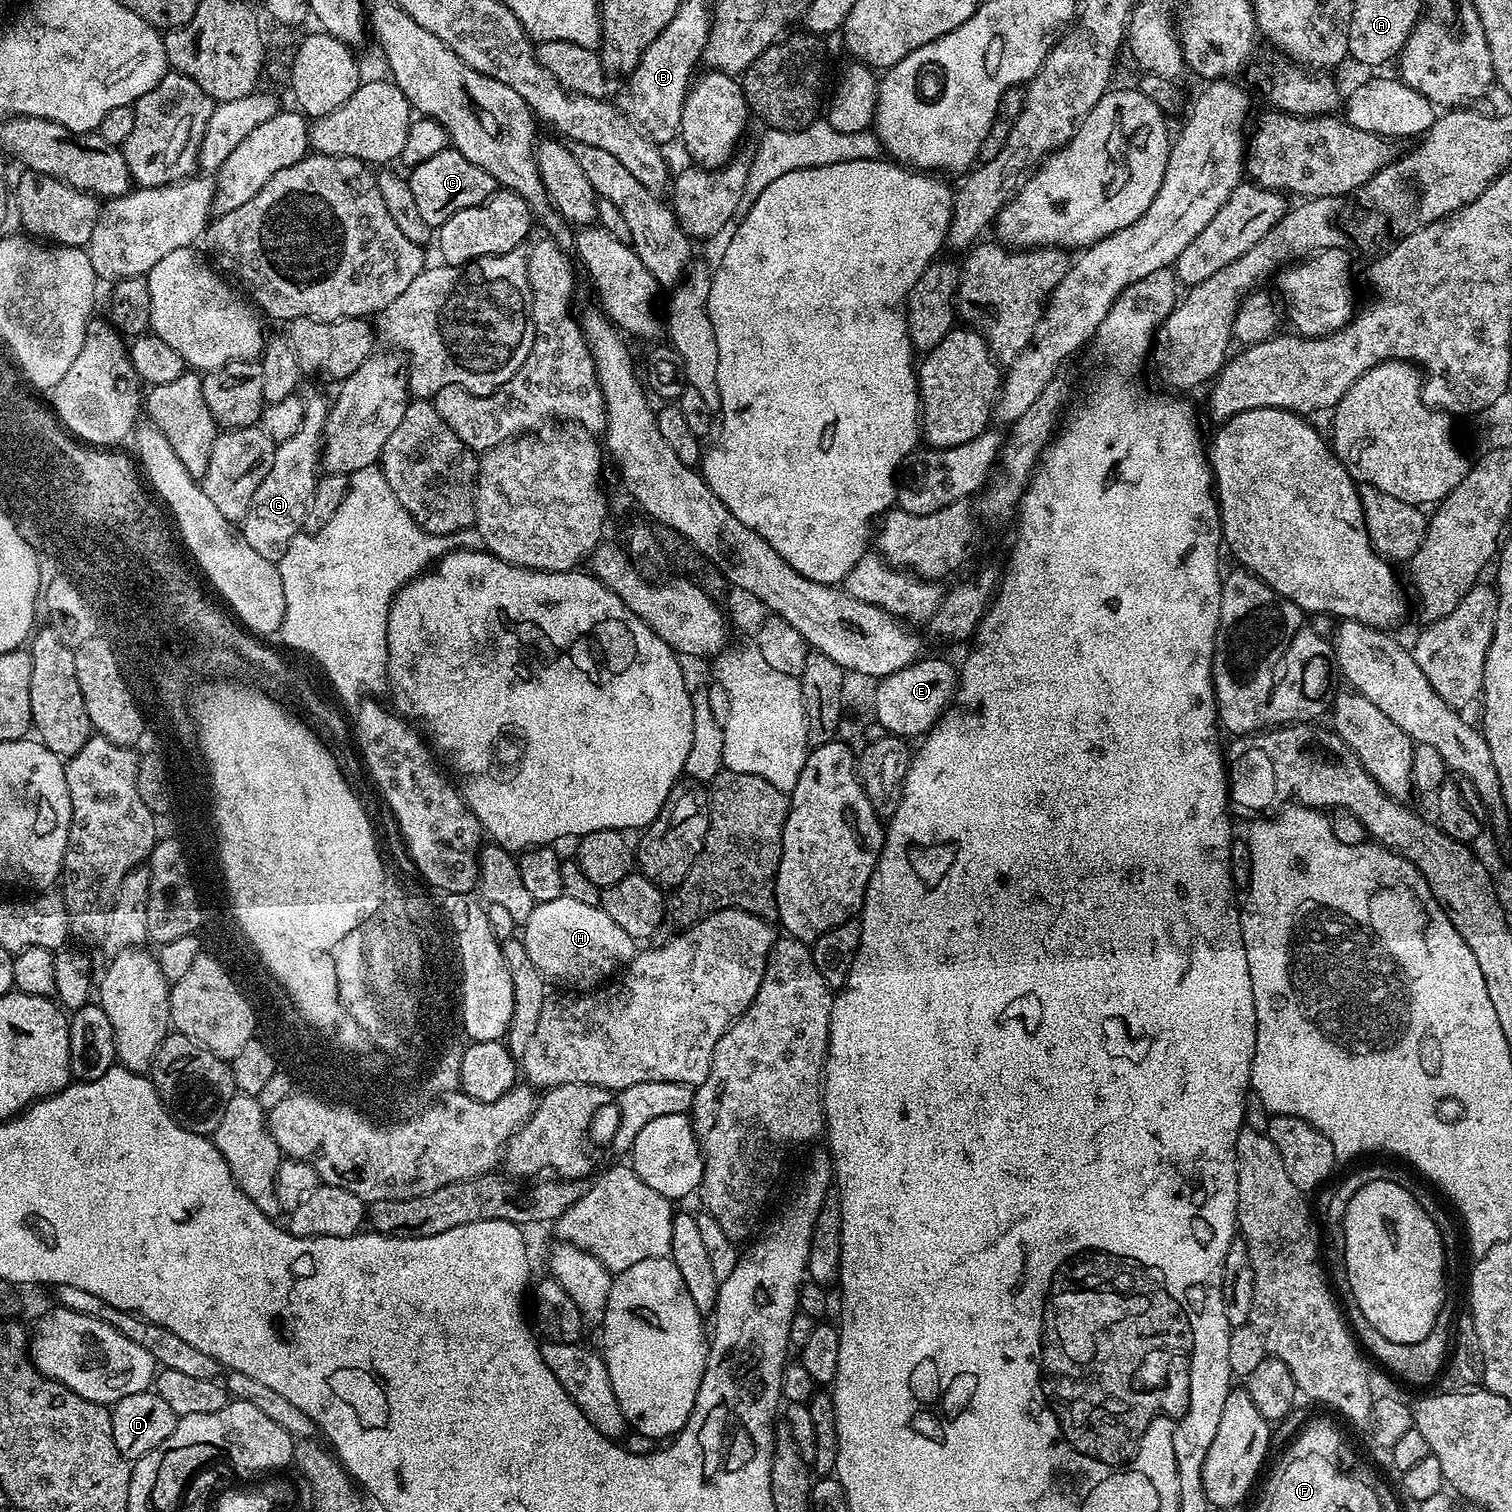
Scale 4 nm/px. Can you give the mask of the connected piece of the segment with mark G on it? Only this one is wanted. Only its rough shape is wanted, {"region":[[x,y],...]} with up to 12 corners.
{"region":[[304,400],[277,443],[242,535],[279,561],[301,535],[322,472],[329,401]]}

